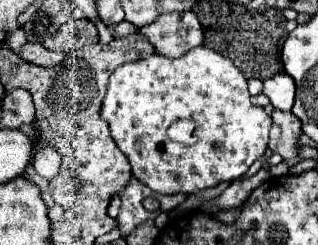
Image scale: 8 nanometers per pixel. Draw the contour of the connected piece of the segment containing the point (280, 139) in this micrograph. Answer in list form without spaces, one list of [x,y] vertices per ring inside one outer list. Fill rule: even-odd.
[[[272,112],[272,132],[268,148],[278,152],[282,158],[294,158],[298,152],[298,134],[300,134],[300,120],[292,112]]]

